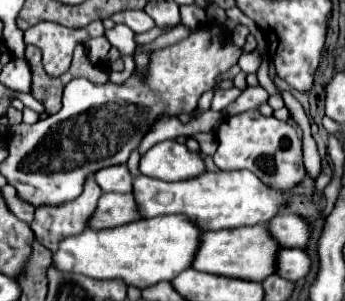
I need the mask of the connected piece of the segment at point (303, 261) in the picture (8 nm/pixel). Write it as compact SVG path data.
M279 248L275 262L277 262L277 274L291 282L305 278L311 264L309 256L301 248Z

